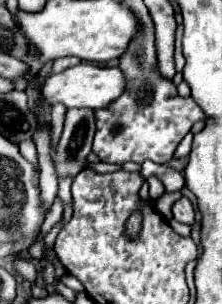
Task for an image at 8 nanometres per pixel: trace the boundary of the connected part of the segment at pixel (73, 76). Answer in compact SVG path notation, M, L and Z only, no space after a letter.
M81 62L79 66L67 68L61 74L51 74L43 86L43 98L47 104L61 102L67 108L107 108L125 92L125 76L117 66L97 66L93 62Z

